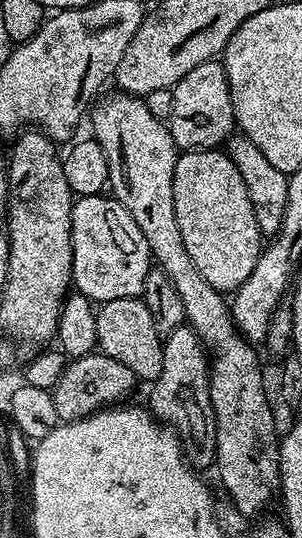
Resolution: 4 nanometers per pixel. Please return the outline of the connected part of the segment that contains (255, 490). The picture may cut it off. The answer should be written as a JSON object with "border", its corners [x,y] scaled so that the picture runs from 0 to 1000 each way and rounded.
{"border":[[[377,173],[358,184],[331,182],[311,193],[295,214],[298,249],[348,277],[361,299],[361,342],[377,368],[454,411],[454,426],[500,457],[500,480],[523,498],[550,506],[613,567],[616,599],[692,654],[692,688],[699,691],[699,751],[712,762],[719,790],[719,827],[712,829],[709,866],[725,868],[725,890],[765,926],[765,935],[805,957],[844,957],[871,950],[897,933],[914,933],[924,913],[924,827],[927,810],[911,810],[911,764],[897,758],[897,742],[884,736],[884,719],[871,714],[871,690],[858,684],[858,660],[841,643],[808,630],[801,615],[765,587],[765,574],[742,543],[705,537],[679,515],[666,515],[613,448],[599,448],[599,418],[579,409],[573,388],[573,314],[586,294],[586,275],[566,253],[556,230],[493,210],[483,190],[457,177]]]}

